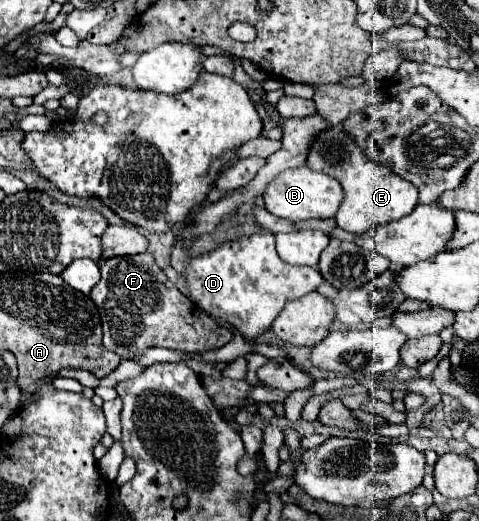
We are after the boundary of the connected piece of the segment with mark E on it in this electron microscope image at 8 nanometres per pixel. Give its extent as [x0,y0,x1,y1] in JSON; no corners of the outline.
[306,127,418,235]

